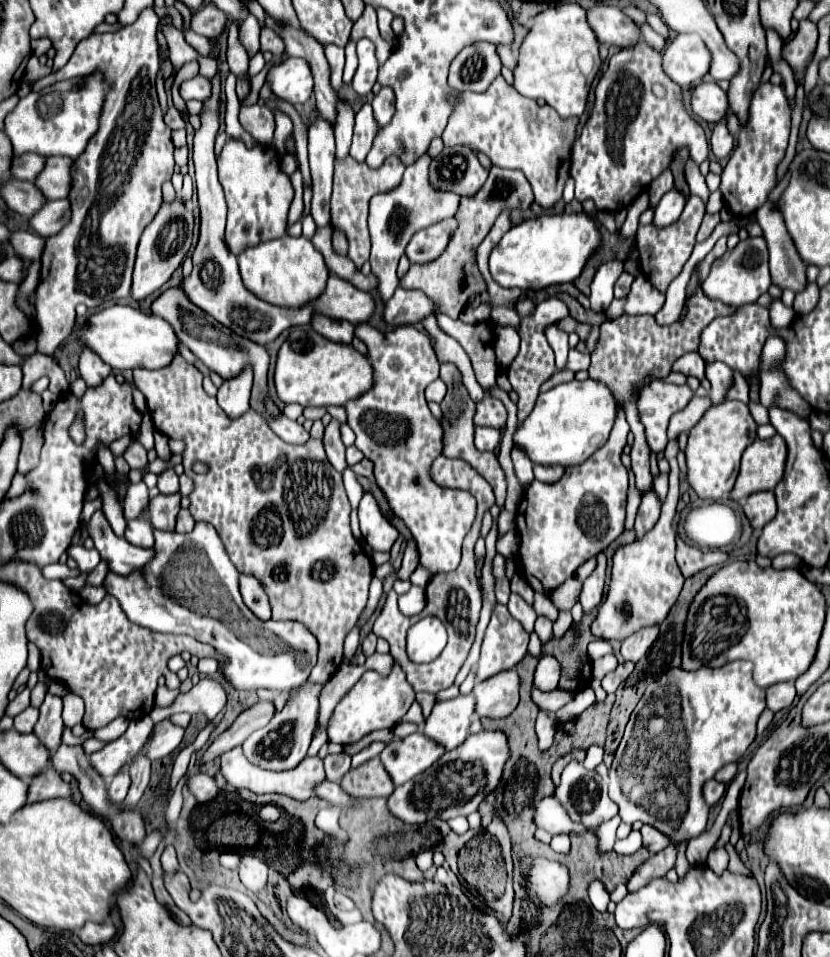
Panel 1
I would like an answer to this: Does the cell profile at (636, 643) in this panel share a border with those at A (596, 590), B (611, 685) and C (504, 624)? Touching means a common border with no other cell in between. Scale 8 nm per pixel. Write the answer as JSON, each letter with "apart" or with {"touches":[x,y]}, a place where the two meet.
{"A":"apart","B":{"touches":[627,660]},"C":"apart"}

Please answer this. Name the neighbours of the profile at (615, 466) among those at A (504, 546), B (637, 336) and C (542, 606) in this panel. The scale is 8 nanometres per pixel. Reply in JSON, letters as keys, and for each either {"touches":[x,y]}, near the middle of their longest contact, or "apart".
{"A":{"touches":[519,541]},"B":{"touches":[626,419]},"C":{"touches":[542,592]}}

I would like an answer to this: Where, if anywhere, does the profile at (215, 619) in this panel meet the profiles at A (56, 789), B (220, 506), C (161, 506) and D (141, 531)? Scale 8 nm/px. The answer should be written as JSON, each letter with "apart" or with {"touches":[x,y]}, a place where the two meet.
{"A":"apart","B":{"touches":[310,632]},"C":{"touches":[163,531]},"D":{"touches":[154,538]}}

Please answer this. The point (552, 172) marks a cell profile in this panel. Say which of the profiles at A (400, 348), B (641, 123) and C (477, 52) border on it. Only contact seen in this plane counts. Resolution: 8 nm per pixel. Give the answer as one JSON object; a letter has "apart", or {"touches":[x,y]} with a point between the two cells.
{"A":"apart","B":{"touches":[570,156]},"C":{"touches":[481,91]}}

